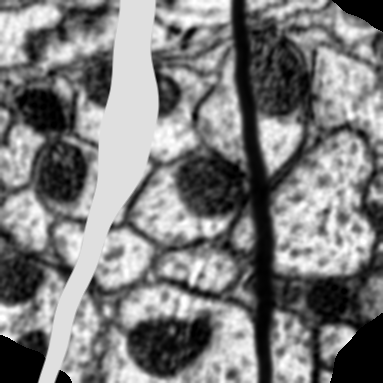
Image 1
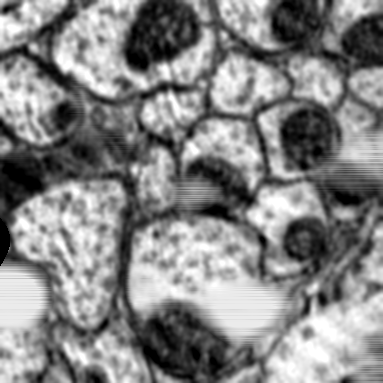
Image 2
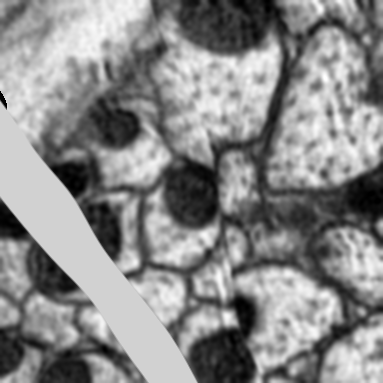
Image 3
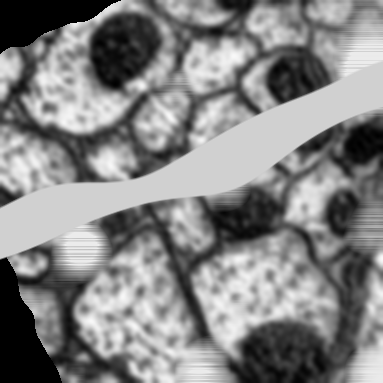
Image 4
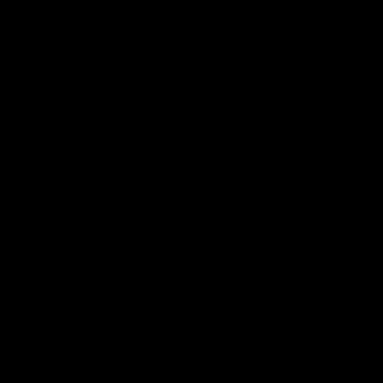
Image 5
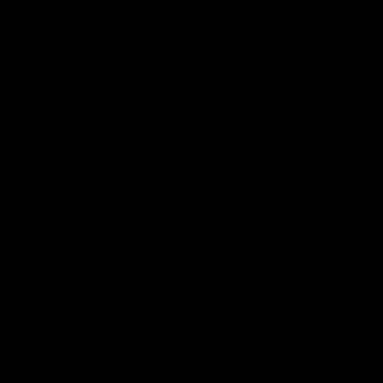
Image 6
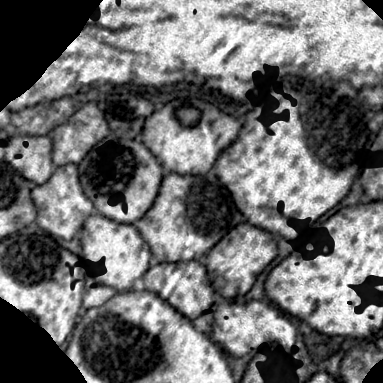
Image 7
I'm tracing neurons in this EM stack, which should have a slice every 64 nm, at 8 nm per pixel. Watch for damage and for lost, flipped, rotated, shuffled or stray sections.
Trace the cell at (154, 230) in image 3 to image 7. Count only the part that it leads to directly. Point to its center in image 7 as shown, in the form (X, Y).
(191, 215)

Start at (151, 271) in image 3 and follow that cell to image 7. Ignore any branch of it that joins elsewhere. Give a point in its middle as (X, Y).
(115, 256)

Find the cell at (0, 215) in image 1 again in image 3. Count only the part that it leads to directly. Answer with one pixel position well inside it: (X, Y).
(47, 323)

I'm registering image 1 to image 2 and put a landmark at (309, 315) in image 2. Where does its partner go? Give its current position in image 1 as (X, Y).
(192, 27)

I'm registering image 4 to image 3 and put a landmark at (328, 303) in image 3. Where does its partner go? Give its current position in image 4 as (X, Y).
(42, 109)

